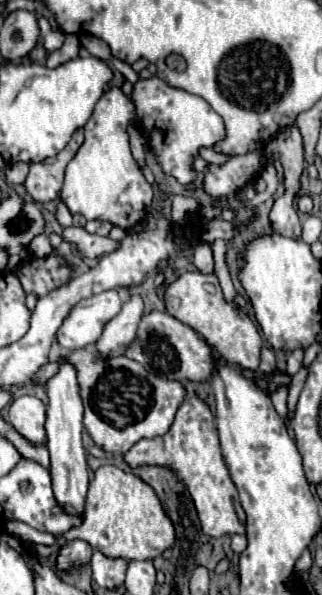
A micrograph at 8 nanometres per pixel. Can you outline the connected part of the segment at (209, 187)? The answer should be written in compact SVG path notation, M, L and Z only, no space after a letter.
M250 151L248 155L232 157L222 167L210 165L210 169L206 171L206 177L204 177L204 191L214 197L234 193L234 191L242 189L248 181L252 181L252 177L258 177L260 171L262 169L260 169L258 151Z

